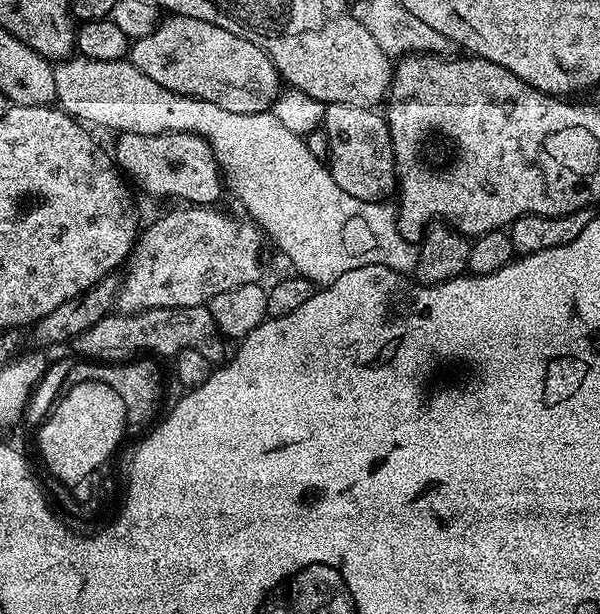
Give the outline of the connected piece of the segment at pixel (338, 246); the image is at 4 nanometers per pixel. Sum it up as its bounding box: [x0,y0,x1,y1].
[54,55,419,287]

